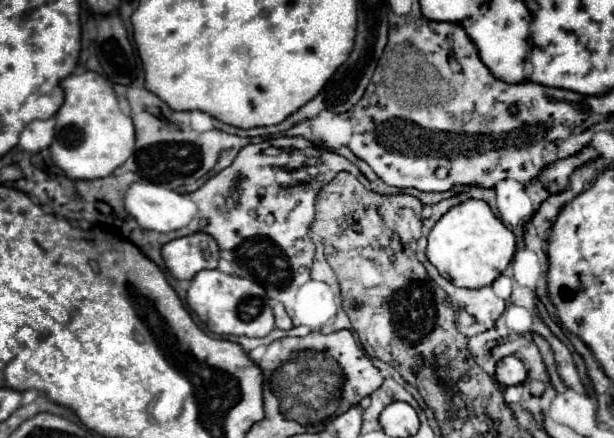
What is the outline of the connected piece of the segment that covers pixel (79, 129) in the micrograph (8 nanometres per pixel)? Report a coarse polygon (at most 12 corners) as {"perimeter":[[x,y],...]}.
{"perimeter":[[98,72],[62,80],[50,146],[70,180],[110,176],[134,124]]}

